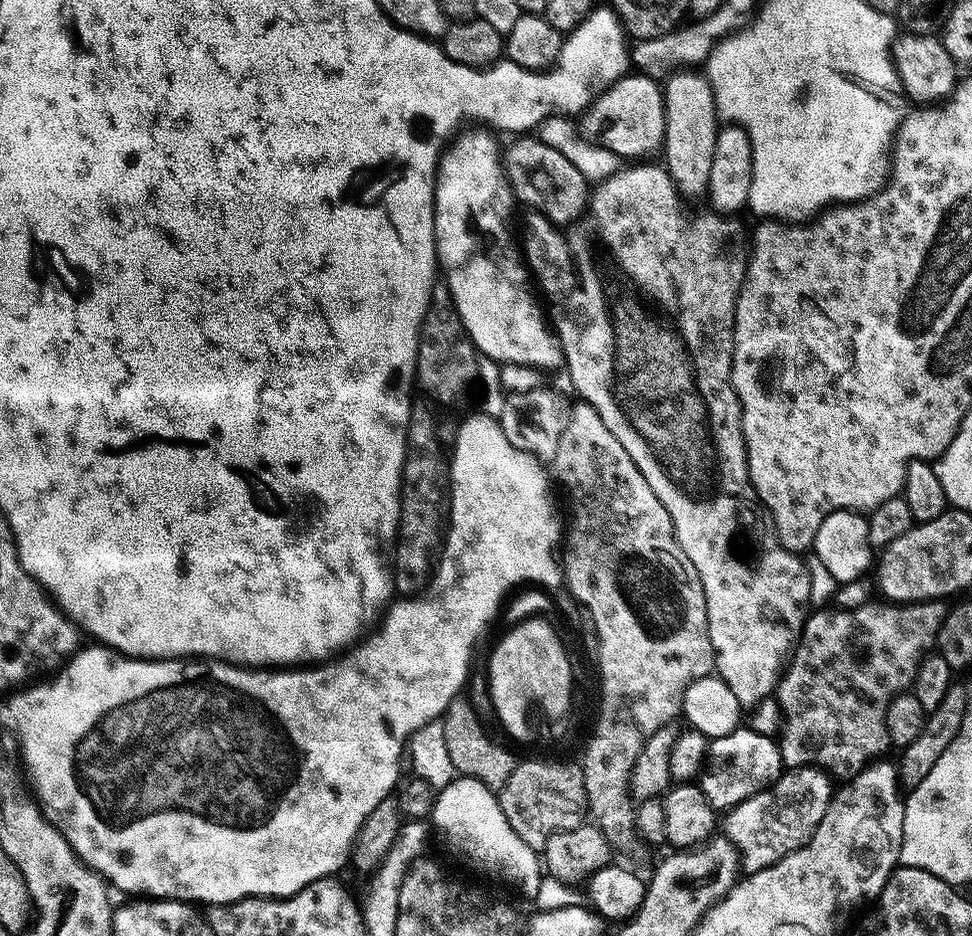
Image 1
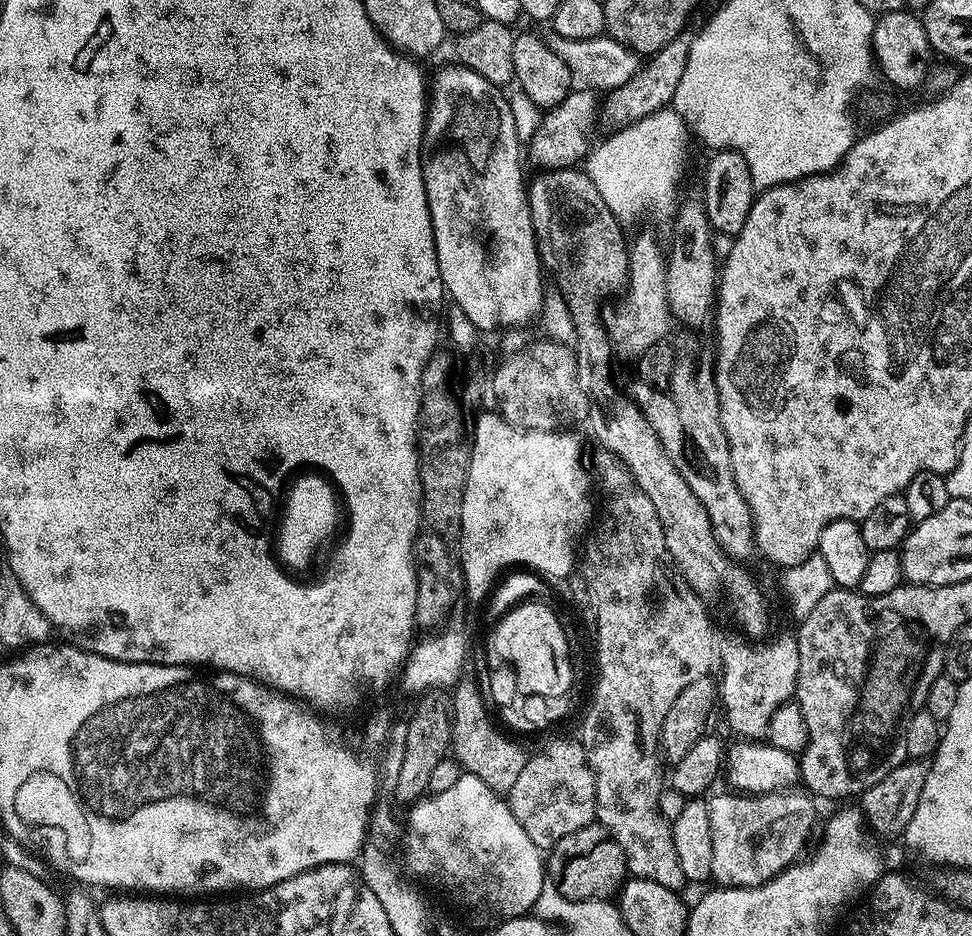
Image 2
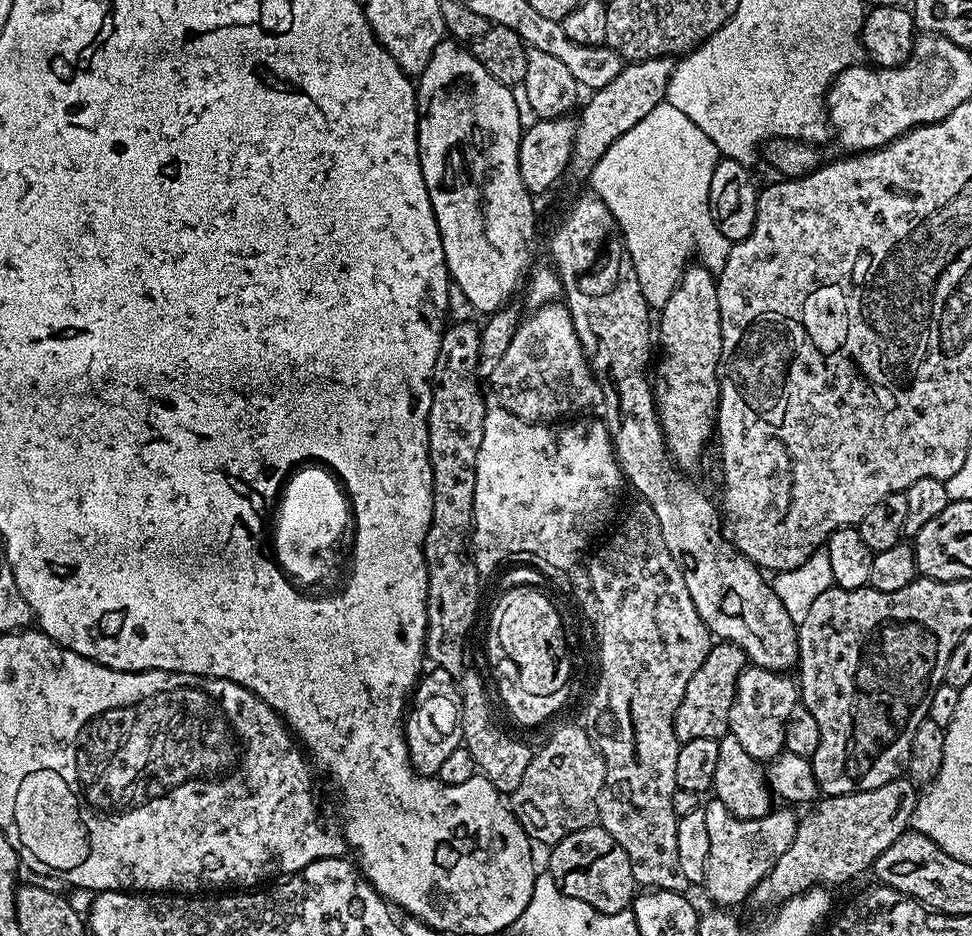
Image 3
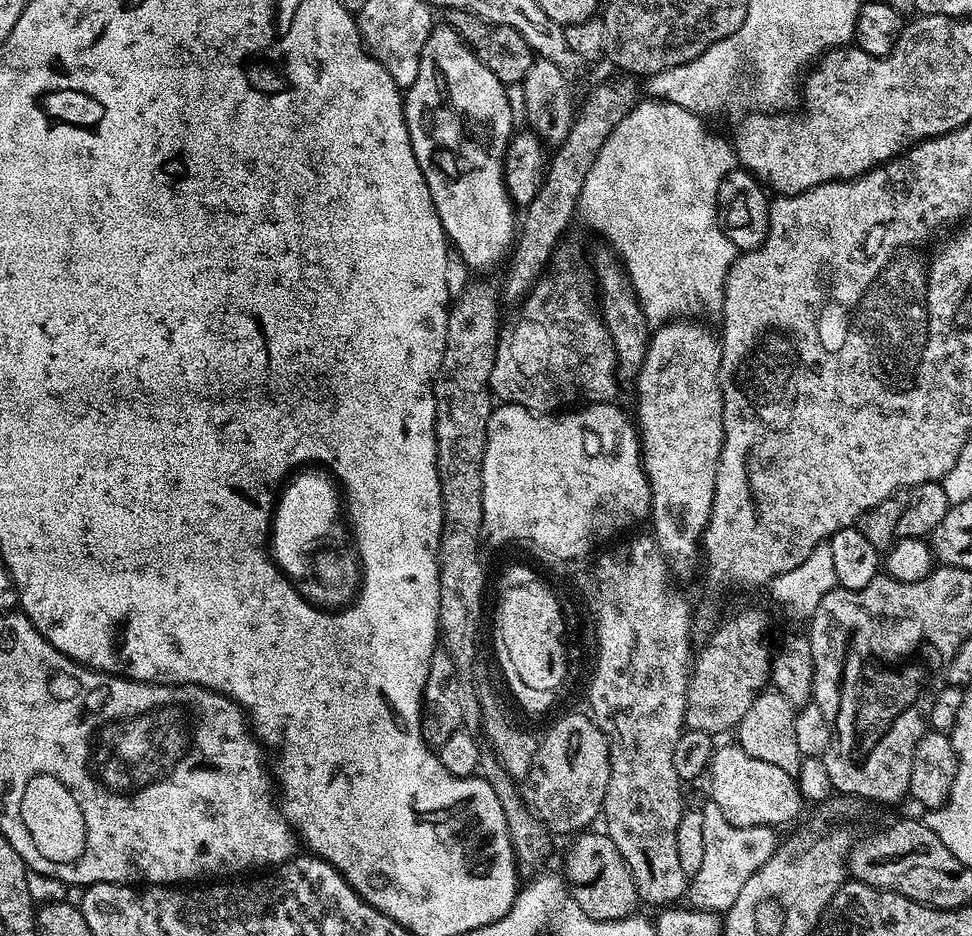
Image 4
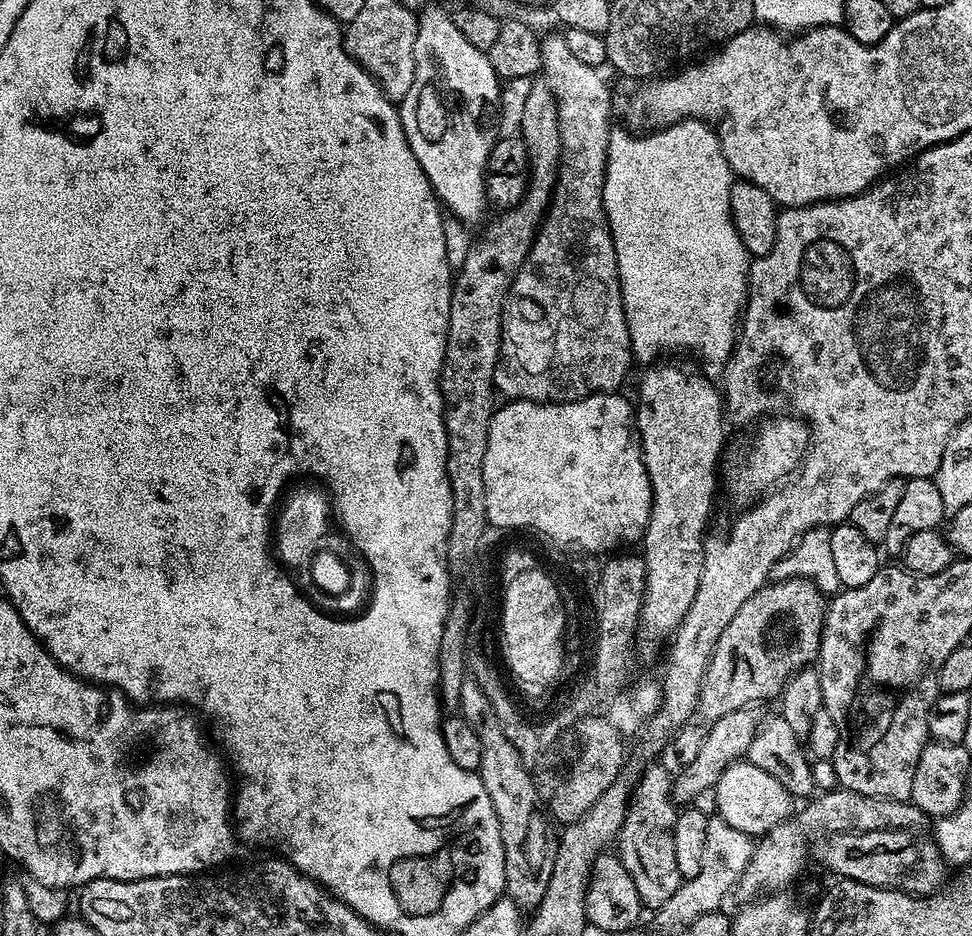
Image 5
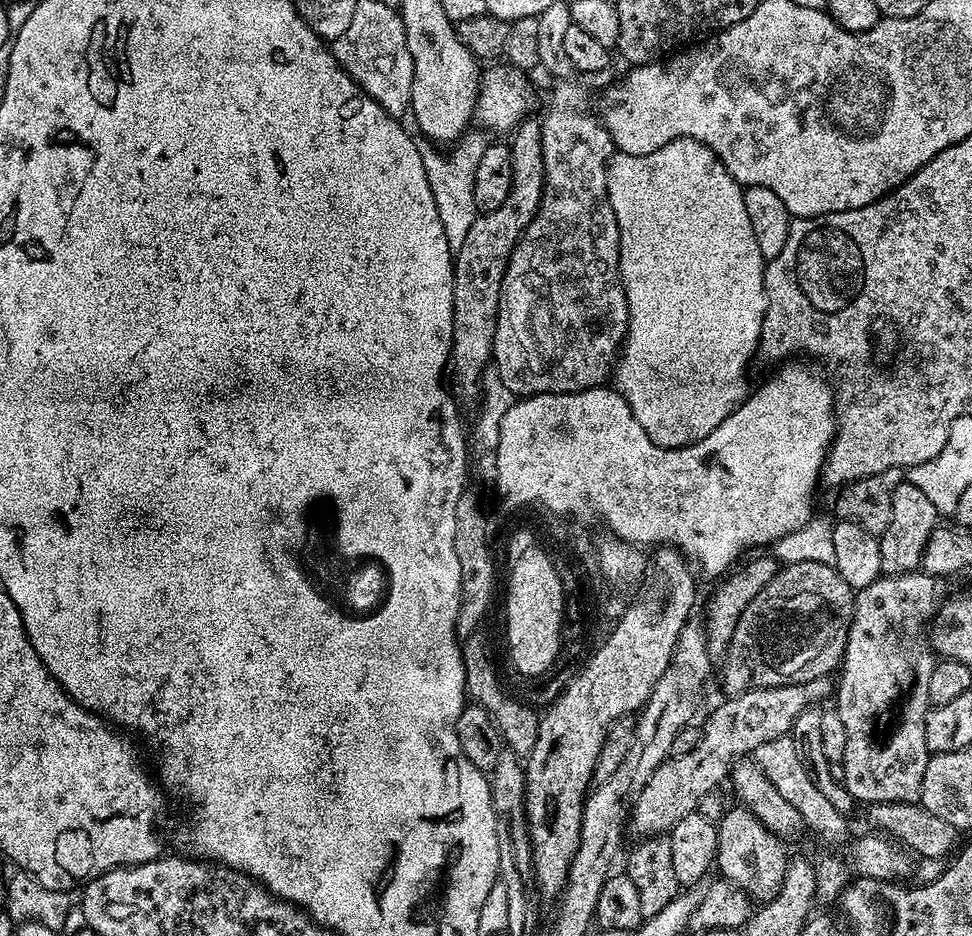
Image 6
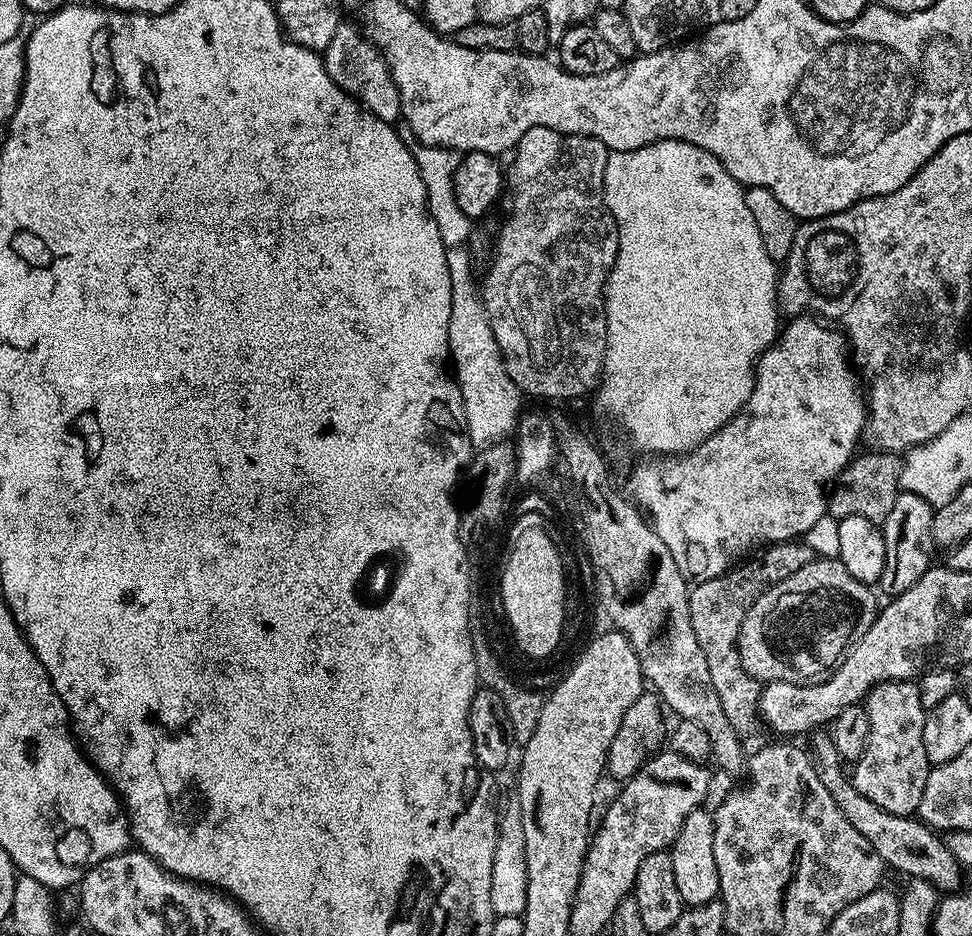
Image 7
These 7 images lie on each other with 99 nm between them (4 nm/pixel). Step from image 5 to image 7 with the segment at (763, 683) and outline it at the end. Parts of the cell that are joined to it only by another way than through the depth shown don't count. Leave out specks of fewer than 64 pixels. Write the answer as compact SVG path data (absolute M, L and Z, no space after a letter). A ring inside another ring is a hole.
M814 558L802 570L790 574L756 599L740 627L740 657L742 666L755 680L761 682L790 682L811 684L827 677L842 663L844 655L870 630L876 621L877 593L867 584L858 582L838 558Z

